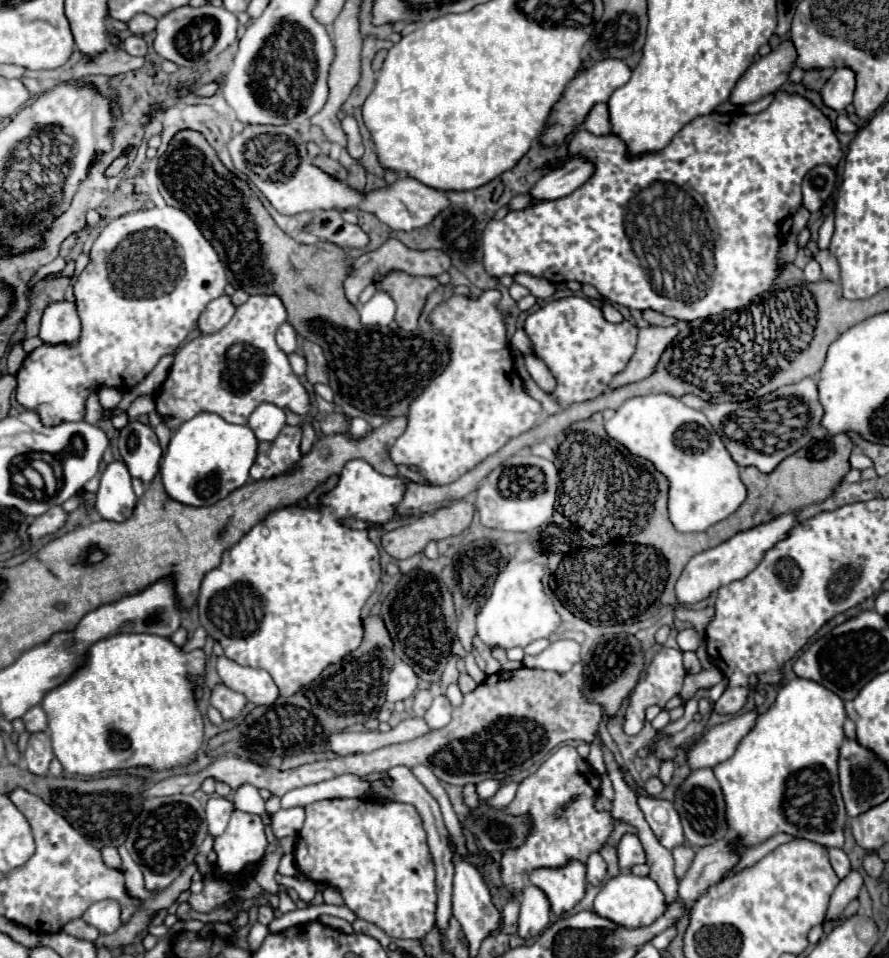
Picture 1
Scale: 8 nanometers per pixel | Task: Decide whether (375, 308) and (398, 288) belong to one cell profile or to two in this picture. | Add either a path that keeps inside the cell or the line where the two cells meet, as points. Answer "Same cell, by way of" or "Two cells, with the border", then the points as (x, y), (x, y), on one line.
Two cells, with the border (374, 290), (382, 290), (388, 292), (391, 295), (391, 298), (393, 298), (394, 303), (396, 304), (396, 314), (394, 317), (393, 324)

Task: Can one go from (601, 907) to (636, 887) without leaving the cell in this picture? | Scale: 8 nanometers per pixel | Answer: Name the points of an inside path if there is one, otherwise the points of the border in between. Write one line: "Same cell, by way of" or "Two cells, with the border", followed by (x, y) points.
Same cell, by way of (619, 897)

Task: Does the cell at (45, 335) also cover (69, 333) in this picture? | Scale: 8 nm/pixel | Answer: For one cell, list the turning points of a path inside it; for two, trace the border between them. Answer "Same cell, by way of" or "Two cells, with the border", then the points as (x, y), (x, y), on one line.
Same cell, by way of (57, 331)

